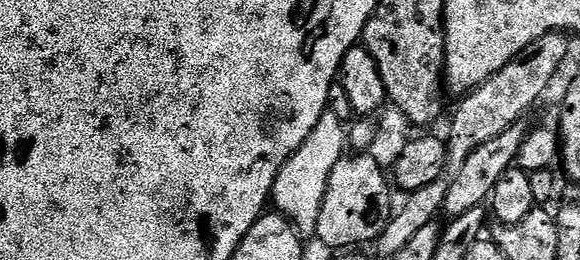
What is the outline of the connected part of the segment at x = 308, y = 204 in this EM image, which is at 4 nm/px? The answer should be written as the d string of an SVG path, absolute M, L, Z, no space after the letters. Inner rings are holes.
M326 110L319 117L319 125L311 129L311 137L303 141L303 145L279 169L275 177L275 185L271 203L280 214L284 215L293 230L302 237L313 237L319 225L319 209L323 209L323 197L327 193L327 181L331 177L331 169L339 165L339 161L347 151L347 124L339 121L335 113Z

